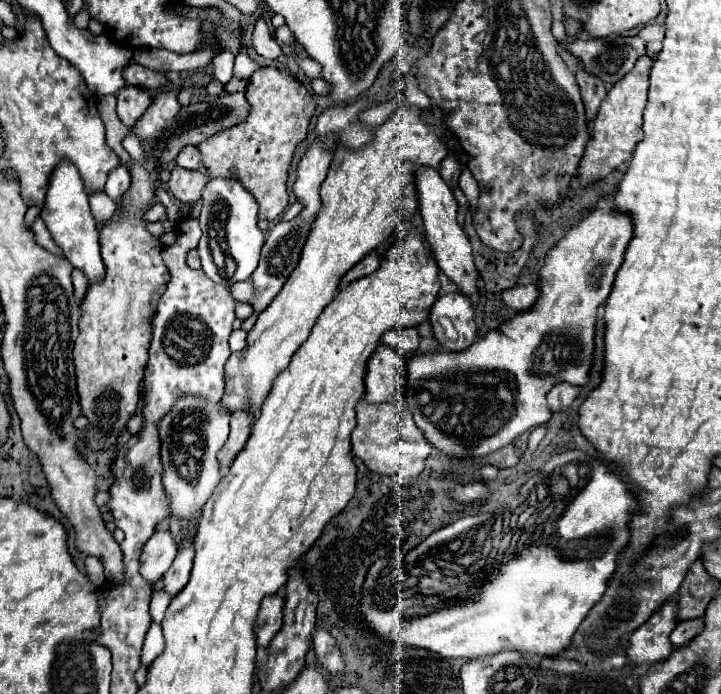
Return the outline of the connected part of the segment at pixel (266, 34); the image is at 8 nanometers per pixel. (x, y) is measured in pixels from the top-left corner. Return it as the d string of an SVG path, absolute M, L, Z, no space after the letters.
M256 16L256 28L254 28L254 36L252 36L252 48L260 56L264 56L268 60L276 60L278 56L282 56L282 50L280 50L278 42L270 36L270 30L268 30L266 22L260 16Z

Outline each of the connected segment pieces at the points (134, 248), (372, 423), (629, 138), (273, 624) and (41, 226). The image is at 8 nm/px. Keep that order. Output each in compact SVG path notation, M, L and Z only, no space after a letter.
M130 160L128 168L132 184L124 192L112 220L100 228L100 250L106 274L100 282L88 284L88 292L80 304L80 334L74 344L80 406L90 422L86 428L86 444L92 450L112 446L118 432L138 408L140 382L152 340L152 320L170 282L168 268L162 262L160 240L148 232L148 220L144 218L156 198L152 170L136 160Z
M362 398L356 404L356 420L358 424L352 430L352 452L362 458L368 470L386 476L402 474L402 478L414 478L424 470L424 460L428 458L432 446L416 428L412 414L406 412L406 408L392 402L372 404Z
M640 56L634 64L634 68L620 80L612 90L608 92L606 100L602 102L598 116L594 120L592 128L592 140L586 148L586 154L580 162L578 168L578 186L586 186L594 180L606 178L614 168L618 168L622 162L630 160L630 154L634 146L642 138L642 118L644 118L644 108L648 102L648 74L652 68L654 58L650 56Z
M272 594L262 600L262 610L258 614L256 622L256 640L260 646L268 646L274 634L282 626L282 610L284 610L284 598L282 594Z
M38 216L32 224L32 231L34 232L37 244L43 246L44 249L55 255L62 255L61 249L51 239L51 234L46 228L43 220Z

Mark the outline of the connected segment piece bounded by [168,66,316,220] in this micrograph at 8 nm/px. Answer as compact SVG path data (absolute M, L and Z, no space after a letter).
M262 66L254 72L248 84L248 102L252 102L252 116L240 126L224 130L200 144L206 172L174 168L168 180L170 194L180 202L194 204L202 198L202 190L214 178L236 178L258 202L258 220L274 220L288 206L286 178L296 150L296 144L306 138L310 118L316 110L316 96L310 90L284 76L278 68Z

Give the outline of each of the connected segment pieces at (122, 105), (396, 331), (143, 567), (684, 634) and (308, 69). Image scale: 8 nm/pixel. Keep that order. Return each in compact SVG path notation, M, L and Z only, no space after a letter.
M124 86L120 88L120 92L116 94L118 100L118 118L132 128L136 124L136 120L144 114L146 106L150 106L152 102L152 94L146 88L138 88L138 86Z
M392 328L382 336L382 342L392 346L398 354L414 352L418 348L418 330L416 328Z
M156 530L142 552L140 558L140 574L148 582L158 582L164 572L172 566L172 560L176 556L176 542L170 530Z
M696 618L696 620L682 620L674 632L670 634L670 640L674 646L684 646L688 644L700 630L704 628L704 620L702 618Z
M296 56L296 62L300 64L300 68L304 70L304 74L306 74L308 78L320 78L322 66L320 66L316 60L312 60L310 56Z

